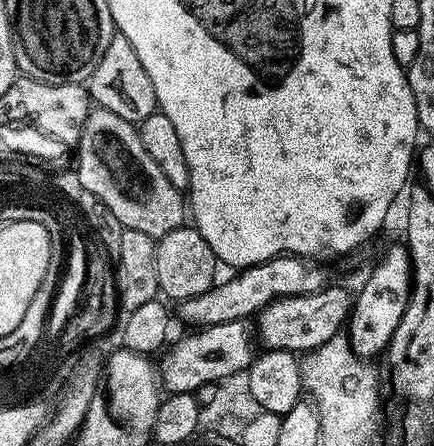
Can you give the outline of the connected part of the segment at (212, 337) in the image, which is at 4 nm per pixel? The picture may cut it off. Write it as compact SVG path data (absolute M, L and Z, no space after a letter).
M245 320L226 321L226 325L210 325L188 334L192 335L184 335L172 348L169 346L163 352L164 360L158 363L158 378L165 392L174 395L187 391L195 393L202 385L216 384L230 377L230 373L247 371L251 367L254 331Z

